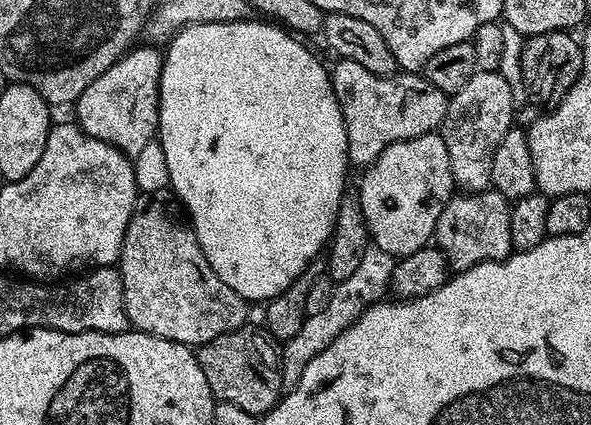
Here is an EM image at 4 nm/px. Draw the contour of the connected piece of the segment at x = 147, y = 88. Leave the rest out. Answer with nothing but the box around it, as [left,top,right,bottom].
[75,47,163,155]

